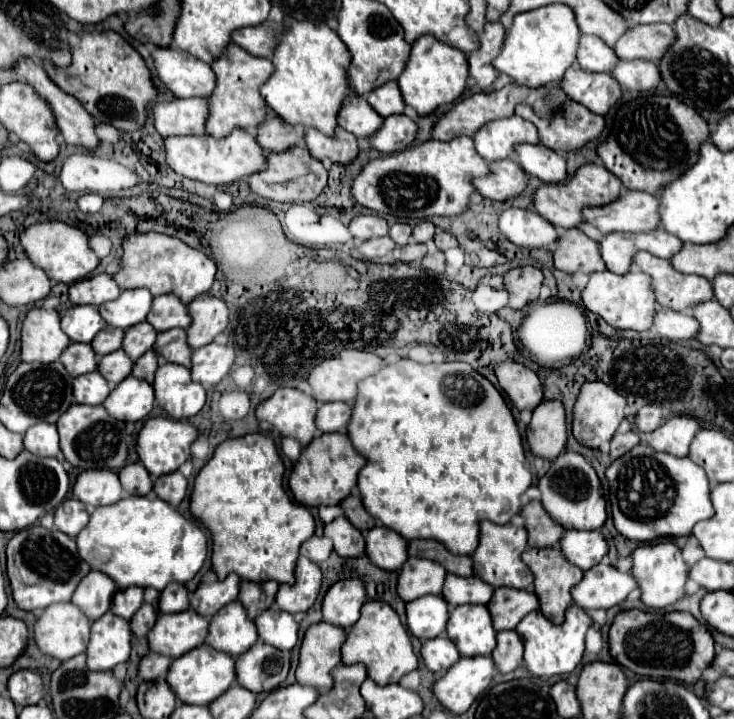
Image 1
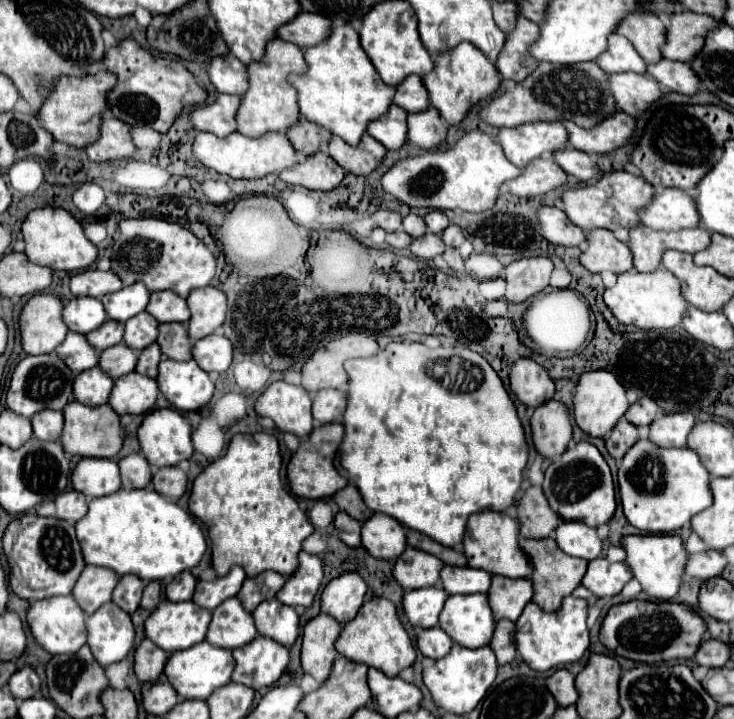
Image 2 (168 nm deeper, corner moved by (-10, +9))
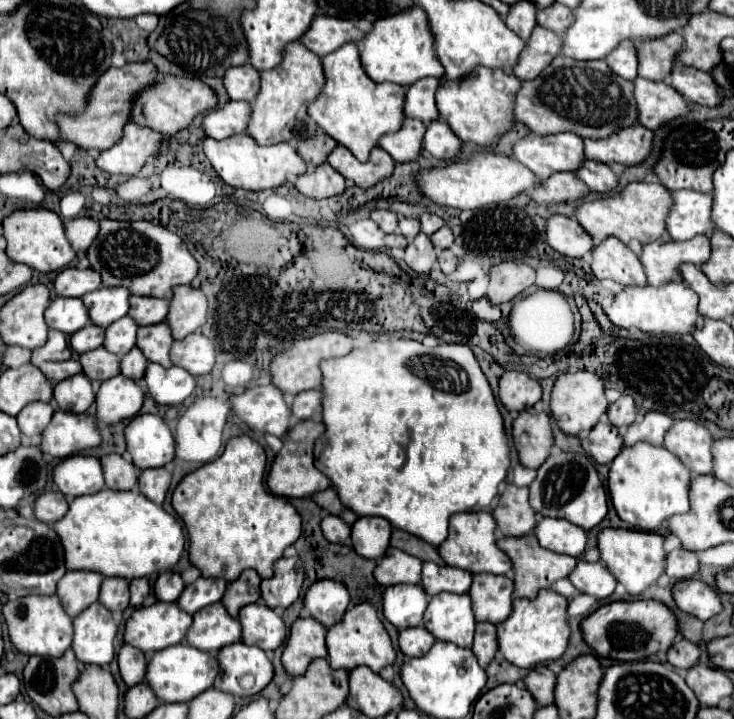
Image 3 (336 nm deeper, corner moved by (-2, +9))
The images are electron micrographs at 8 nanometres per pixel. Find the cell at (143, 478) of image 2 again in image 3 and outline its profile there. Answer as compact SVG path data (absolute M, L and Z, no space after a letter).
M108 454L100 458L102 470L104 470L104 482L106 488L112 490L130 490L138 482L138 468L128 462L120 454Z

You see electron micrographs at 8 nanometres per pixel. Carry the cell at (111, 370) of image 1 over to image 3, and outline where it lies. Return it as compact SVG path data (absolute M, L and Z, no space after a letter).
M96 348L92 352L86 352L80 356L82 372L90 380L108 380L116 374L120 374L120 358L106 348Z

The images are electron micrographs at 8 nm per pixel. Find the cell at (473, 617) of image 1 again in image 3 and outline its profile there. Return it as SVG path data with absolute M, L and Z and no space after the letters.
M442 592L432 596L424 612L424 626L436 640L470 648L476 620L472 618L468 594Z

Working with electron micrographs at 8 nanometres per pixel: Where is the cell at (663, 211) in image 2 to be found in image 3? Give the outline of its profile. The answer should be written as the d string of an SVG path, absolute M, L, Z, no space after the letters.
M694 190L672 192L674 206L668 216L668 236L672 240L690 240L698 234L714 230L712 222L712 194L702 194Z

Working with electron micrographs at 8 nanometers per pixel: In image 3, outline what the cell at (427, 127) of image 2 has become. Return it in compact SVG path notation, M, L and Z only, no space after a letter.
M436 120L428 126L424 136L424 150L428 150L434 158L452 160L462 150L462 140L452 132L448 122Z

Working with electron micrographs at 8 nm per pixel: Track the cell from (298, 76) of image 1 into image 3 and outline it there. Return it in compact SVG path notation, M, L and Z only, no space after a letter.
M354 42L344 44L340 50L324 56L322 66L326 86L316 102L308 106L308 114L326 134L346 146L360 162L368 162L372 148L378 146L378 140L384 134L398 132L402 128L406 88L400 84L376 84L370 80L360 64L360 52Z

